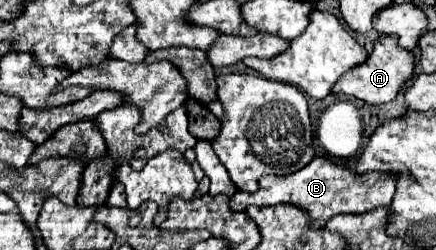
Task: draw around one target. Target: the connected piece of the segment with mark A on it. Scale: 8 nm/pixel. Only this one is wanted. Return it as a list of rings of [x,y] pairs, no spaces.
[[[381,35],[375,43],[373,43],[373,53],[369,53],[369,59],[365,63],[361,63],[361,67],[355,67],[353,71],[347,71],[345,77],[341,77],[335,85],[331,93],[345,93],[345,95],[353,95],[369,105],[381,105],[381,103],[389,103],[397,97],[403,81],[407,81],[413,75],[413,55],[411,51],[399,49],[397,47],[397,37],[393,35]]]

